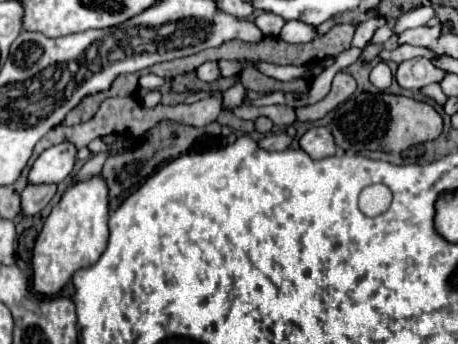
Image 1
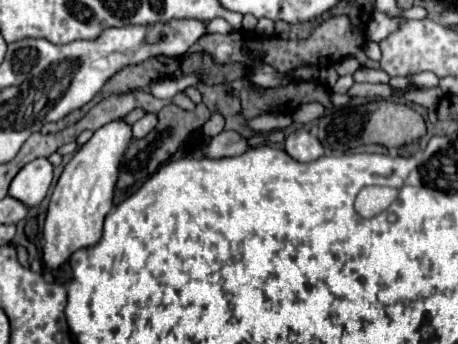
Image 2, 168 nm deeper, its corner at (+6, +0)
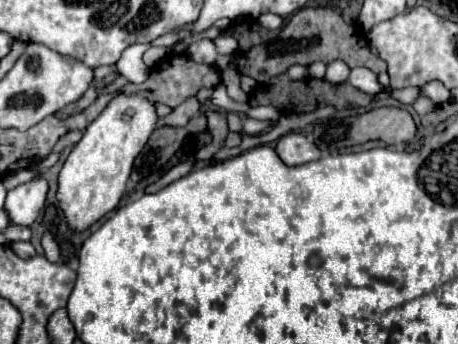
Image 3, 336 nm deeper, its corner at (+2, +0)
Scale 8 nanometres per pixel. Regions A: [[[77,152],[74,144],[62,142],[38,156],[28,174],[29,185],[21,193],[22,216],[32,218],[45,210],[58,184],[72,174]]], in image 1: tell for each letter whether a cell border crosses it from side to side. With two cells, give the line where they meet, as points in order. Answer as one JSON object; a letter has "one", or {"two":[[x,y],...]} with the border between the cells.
{"A":{"two":[[29,184],[53,182],[57,185]]}}

